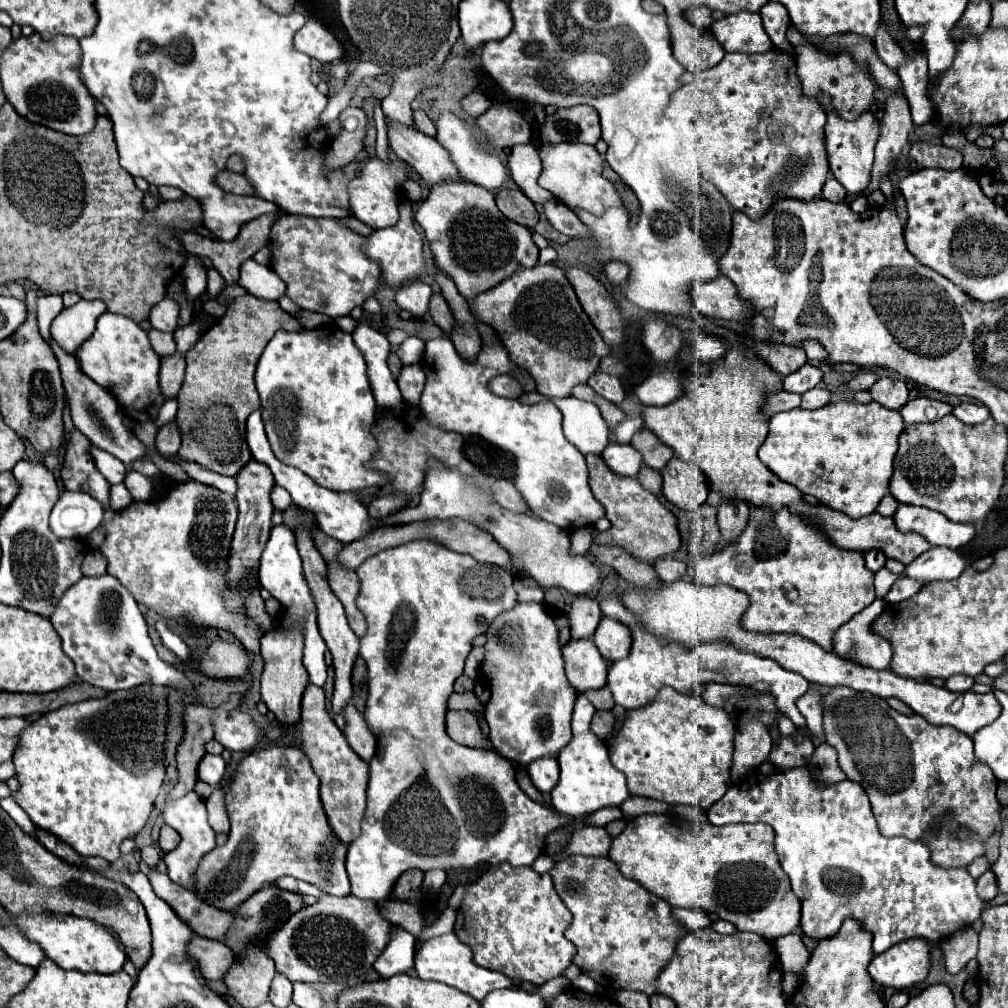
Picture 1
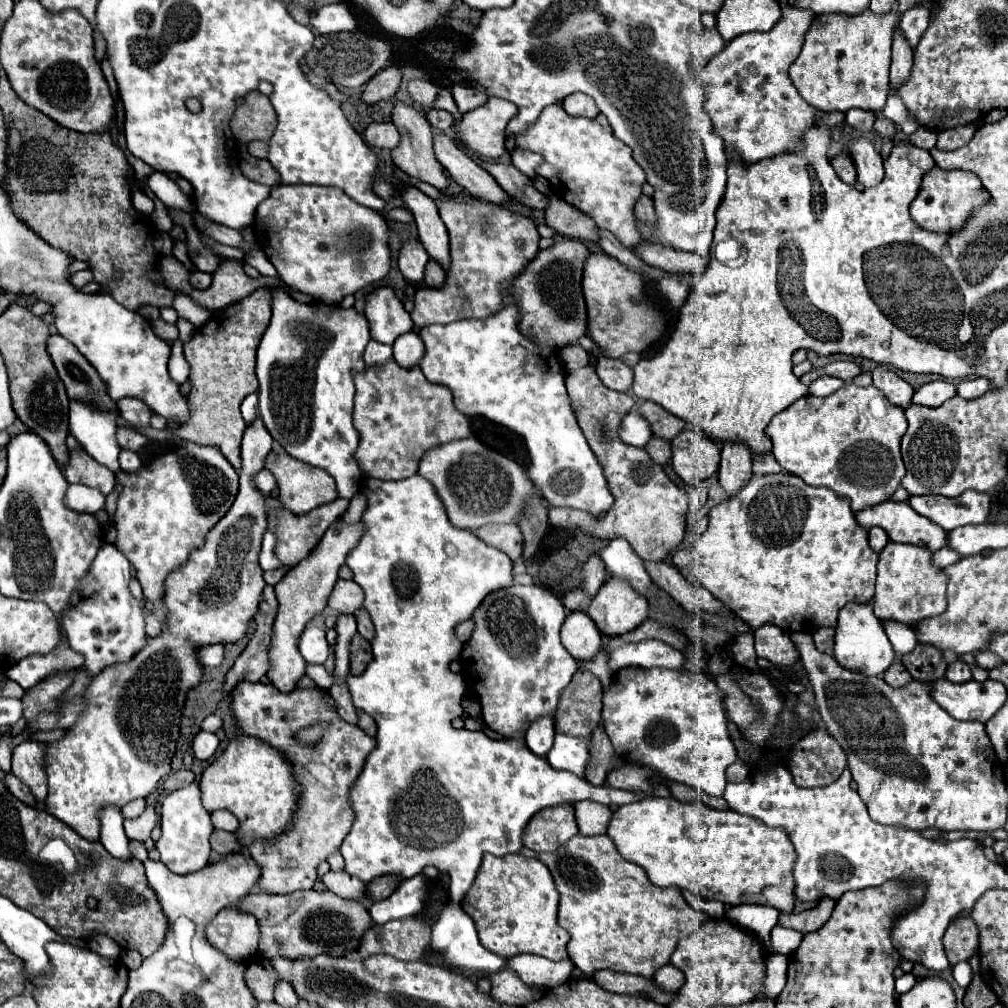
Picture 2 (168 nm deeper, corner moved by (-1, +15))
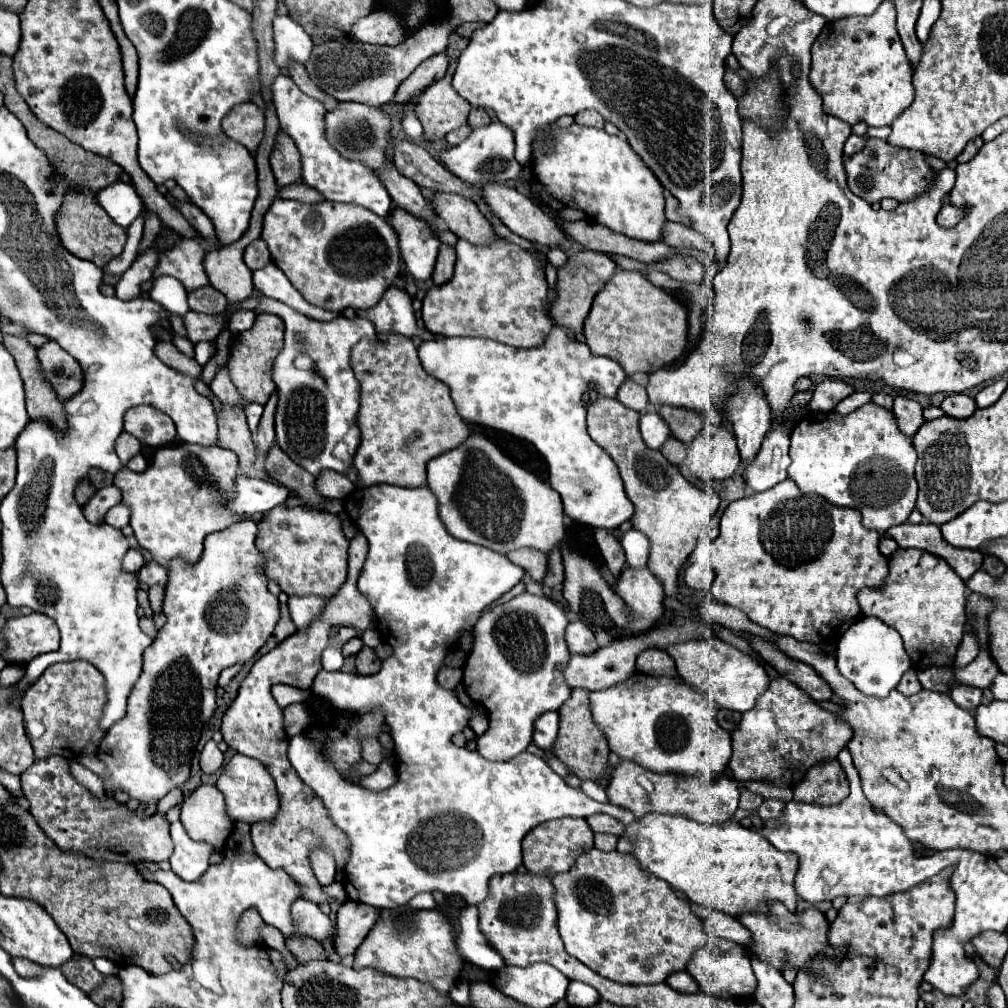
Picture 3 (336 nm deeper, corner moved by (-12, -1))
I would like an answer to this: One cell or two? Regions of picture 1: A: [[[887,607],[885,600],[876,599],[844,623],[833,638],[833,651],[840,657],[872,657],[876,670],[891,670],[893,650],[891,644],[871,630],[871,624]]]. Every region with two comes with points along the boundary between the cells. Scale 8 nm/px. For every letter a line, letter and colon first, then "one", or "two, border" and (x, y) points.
A: one

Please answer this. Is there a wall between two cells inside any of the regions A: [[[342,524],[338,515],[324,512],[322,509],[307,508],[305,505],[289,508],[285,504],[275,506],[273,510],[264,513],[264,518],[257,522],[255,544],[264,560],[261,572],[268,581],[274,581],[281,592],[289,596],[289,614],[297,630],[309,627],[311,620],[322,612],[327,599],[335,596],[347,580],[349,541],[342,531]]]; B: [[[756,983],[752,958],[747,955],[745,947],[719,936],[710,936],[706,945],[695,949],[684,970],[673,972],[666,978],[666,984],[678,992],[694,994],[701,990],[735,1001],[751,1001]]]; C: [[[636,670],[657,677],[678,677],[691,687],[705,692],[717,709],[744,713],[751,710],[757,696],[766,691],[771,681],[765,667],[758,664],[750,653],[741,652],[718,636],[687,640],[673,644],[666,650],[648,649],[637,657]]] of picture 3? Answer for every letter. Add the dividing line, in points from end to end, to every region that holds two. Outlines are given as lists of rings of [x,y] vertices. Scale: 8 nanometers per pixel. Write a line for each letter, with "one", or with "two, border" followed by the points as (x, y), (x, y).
A: two, border (289, 596), (294, 594), (313, 594), (326, 599)
B: two, border (685, 968), (693, 979), (701, 989)
C: two, border (666, 650), (673, 660), (678, 676)

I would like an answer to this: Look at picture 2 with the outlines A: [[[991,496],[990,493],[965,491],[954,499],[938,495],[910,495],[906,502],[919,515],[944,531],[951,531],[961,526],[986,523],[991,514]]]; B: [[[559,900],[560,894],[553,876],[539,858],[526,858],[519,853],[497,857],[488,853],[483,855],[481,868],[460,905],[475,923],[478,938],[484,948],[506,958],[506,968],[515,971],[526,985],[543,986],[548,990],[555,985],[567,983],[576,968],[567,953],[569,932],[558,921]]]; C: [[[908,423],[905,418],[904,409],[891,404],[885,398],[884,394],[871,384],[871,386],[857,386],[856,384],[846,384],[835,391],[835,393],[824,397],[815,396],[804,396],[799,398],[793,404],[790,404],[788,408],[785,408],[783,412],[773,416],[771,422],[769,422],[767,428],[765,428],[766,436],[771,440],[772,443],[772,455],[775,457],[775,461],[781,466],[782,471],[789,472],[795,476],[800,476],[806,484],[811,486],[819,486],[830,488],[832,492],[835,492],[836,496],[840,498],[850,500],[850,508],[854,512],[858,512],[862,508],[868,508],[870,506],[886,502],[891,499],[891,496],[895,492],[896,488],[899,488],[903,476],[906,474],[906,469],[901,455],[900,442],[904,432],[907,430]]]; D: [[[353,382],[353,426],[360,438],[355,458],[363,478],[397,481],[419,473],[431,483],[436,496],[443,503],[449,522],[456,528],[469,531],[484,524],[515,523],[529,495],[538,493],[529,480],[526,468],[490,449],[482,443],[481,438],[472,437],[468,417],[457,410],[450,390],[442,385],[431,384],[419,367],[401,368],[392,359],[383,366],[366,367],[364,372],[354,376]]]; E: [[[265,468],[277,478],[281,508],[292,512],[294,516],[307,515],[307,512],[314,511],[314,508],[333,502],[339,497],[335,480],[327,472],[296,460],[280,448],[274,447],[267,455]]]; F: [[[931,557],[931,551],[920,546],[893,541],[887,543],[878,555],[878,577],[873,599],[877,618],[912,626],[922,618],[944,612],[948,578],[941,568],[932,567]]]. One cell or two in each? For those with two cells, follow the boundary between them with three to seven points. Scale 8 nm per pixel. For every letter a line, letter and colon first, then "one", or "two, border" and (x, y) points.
A: one
B: two, border (567, 957), (553, 960), (544, 958), (541, 955), (522, 953), (507, 959)
C: one
D: two, border (471, 437), (436, 445), (420, 460), (418, 472)
E: one
F: one

